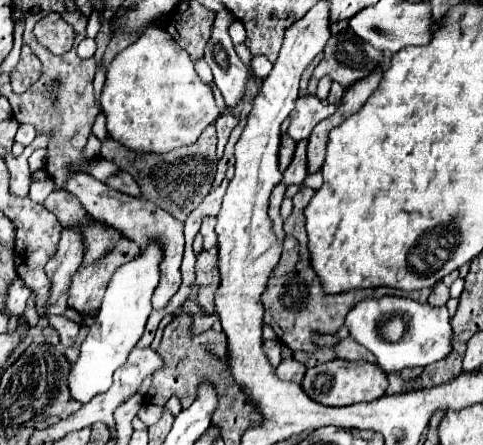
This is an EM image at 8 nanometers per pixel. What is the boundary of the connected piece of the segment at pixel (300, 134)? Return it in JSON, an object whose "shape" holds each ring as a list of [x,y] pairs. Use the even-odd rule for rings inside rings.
{"shape":[[[299,96],[297,102],[295,102],[295,108],[293,112],[289,114],[291,122],[289,122],[289,128],[287,128],[287,134],[299,142],[299,140],[307,140],[313,132],[313,128],[325,120],[327,116],[335,114],[335,110],[339,108],[341,102],[337,104],[327,104],[323,106],[319,102],[317,96]]]}

